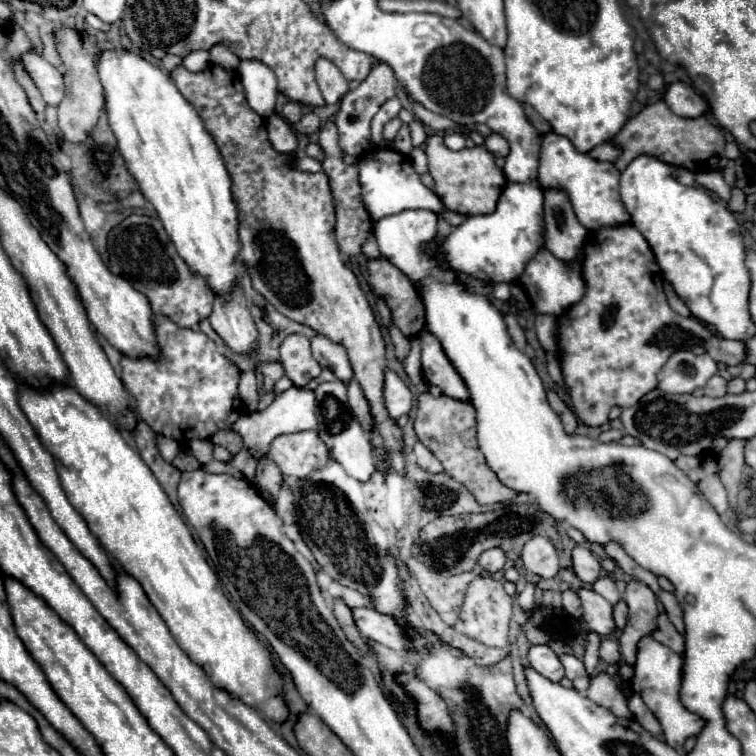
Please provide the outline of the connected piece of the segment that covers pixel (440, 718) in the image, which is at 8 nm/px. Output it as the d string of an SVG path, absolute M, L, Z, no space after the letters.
M399 674L397 682L405 686L405 690L417 700L419 710L419 724L427 730L439 730L447 736L453 734L453 720L447 710L447 704L441 700L437 692L433 692L423 680L419 680L415 674Z

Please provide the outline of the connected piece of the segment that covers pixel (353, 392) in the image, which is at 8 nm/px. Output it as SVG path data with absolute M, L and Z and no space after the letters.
M353 380L353 382L347 386L347 390L349 390L349 406L351 406L351 410L355 412L361 428L363 428L365 432L371 432L371 430L373 430L373 416L371 416L369 402L367 402L361 386Z

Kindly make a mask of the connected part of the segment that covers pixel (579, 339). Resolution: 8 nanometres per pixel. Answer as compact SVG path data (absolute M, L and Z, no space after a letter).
M633 224L605 226L601 230L589 232L583 244L583 252L583 278L587 286L585 296L579 304L571 306L563 316L559 316L561 372L571 394L575 412L583 424L601 426L609 422L609 410L613 406L635 406L647 392L657 388L657 372L677 350L691 350L695 354L707 352L715 362L723 362L727 366L737 366L745 362L745 342L725 340L717 334L713 336L709 328L697 318L683 318L669 308L663 292L661 270L647 240Z

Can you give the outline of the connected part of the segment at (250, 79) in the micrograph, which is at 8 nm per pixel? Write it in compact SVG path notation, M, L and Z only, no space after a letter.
M241 60L239 76L245 86L245 96L249 106L263 118L271 116L277 100L275 72L259 60Z

